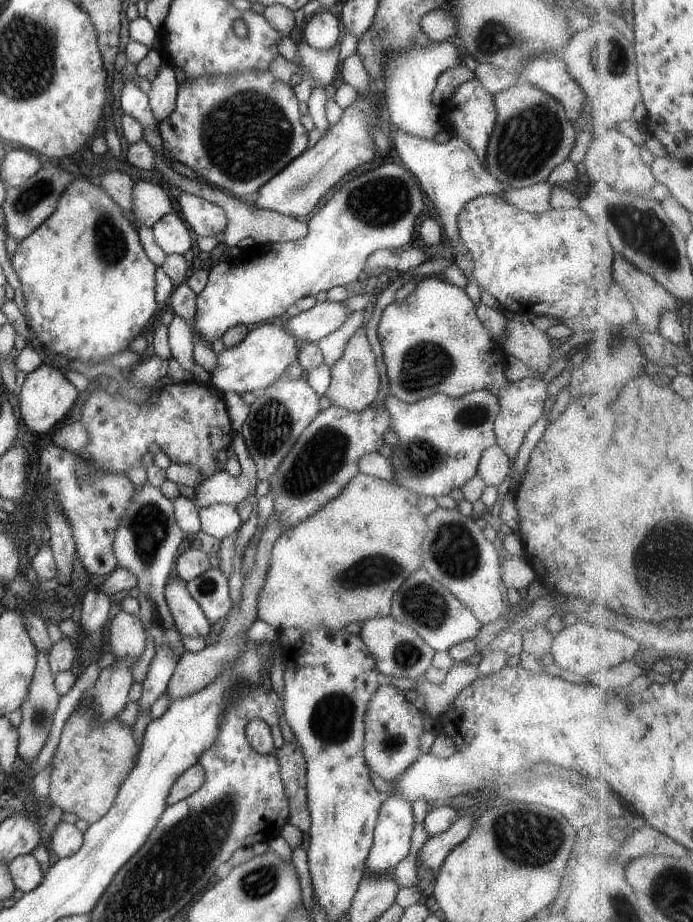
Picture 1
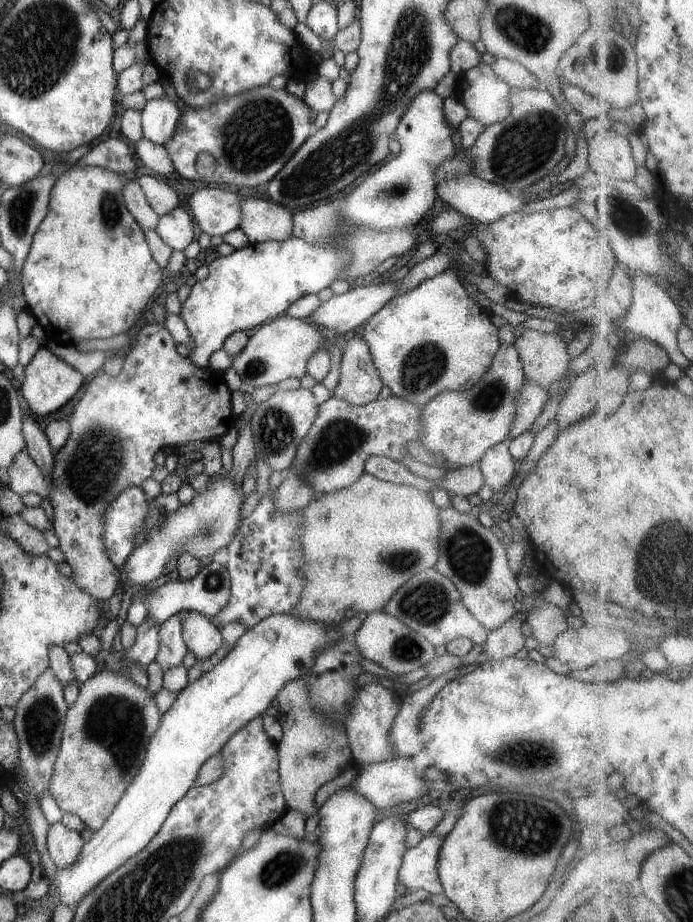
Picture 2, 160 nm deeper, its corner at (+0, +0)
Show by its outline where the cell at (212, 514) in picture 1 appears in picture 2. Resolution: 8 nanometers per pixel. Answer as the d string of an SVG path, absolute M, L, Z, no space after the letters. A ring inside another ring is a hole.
M250 420L245 421L243 427L238 430L235 444L231 449L232 465L228 472L235 484L241 485L241 479L245 470L254 462L257 454L252 439Z

